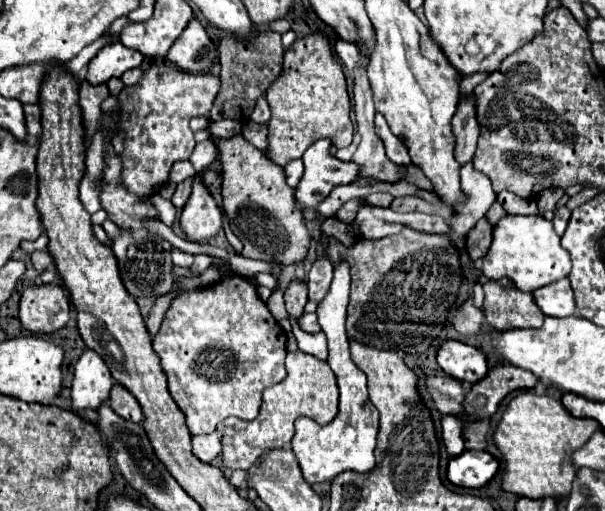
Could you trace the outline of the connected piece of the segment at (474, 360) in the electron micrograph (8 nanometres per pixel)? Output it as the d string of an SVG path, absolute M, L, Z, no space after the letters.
M448 340L438 350L438 366L464 384L476 384L488 372L484 354L458 340Z

